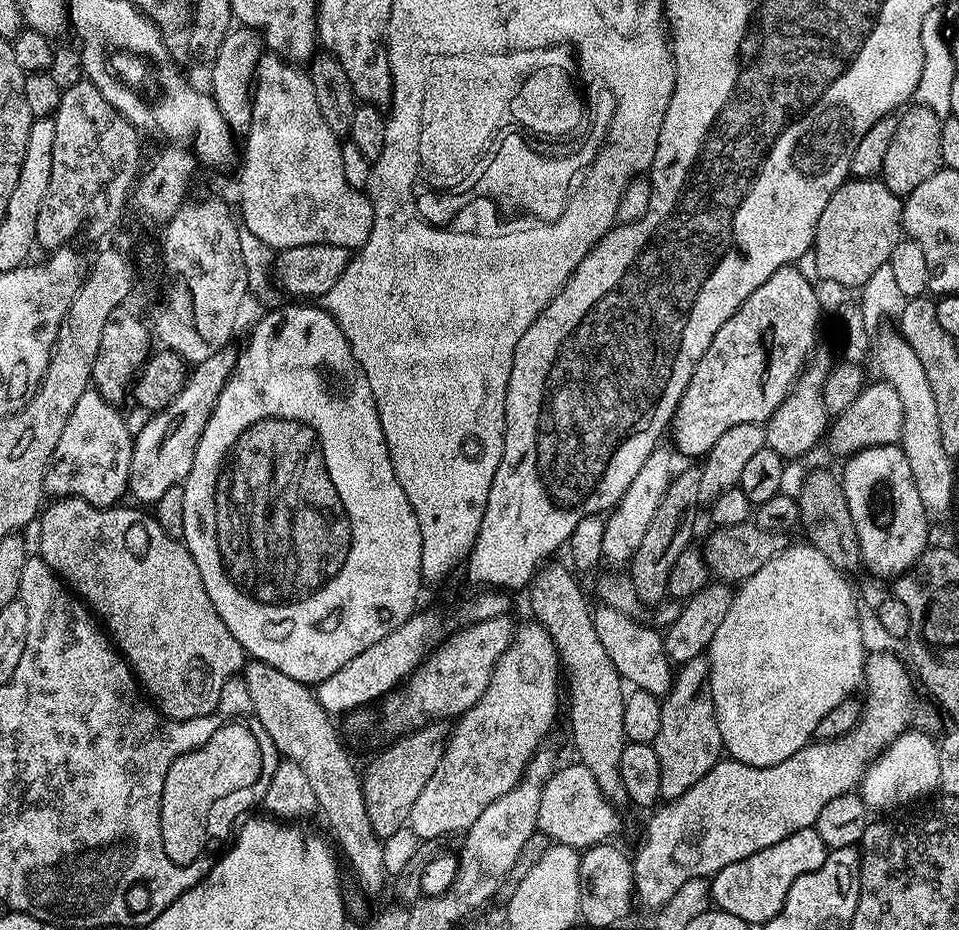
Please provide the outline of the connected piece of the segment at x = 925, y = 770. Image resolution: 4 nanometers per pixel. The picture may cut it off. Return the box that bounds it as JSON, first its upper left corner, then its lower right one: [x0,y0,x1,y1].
[858,730,940,813]

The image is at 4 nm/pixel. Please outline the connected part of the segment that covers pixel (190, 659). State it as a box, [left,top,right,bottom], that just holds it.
[35,496,246,720]

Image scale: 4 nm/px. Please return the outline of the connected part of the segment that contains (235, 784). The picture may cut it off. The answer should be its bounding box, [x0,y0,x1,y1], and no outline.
[160,721,264,865]

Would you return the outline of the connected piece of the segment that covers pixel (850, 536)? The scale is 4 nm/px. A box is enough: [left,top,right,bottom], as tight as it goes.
[797,470,862,574]

